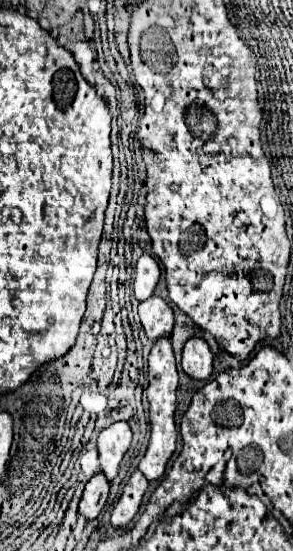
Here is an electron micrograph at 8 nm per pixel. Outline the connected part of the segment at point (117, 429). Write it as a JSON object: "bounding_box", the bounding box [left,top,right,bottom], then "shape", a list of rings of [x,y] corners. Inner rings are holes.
{"bounding_box":[97,421,131,483],"shape":[[[117,421],[109,427],[105,427],[97,437],[97,451],[99,451],[99,463],[101,471],[111,483],[119,471],[119,463],[125,455],[125,451],[131,445],[131,429],[125,421]]]}

